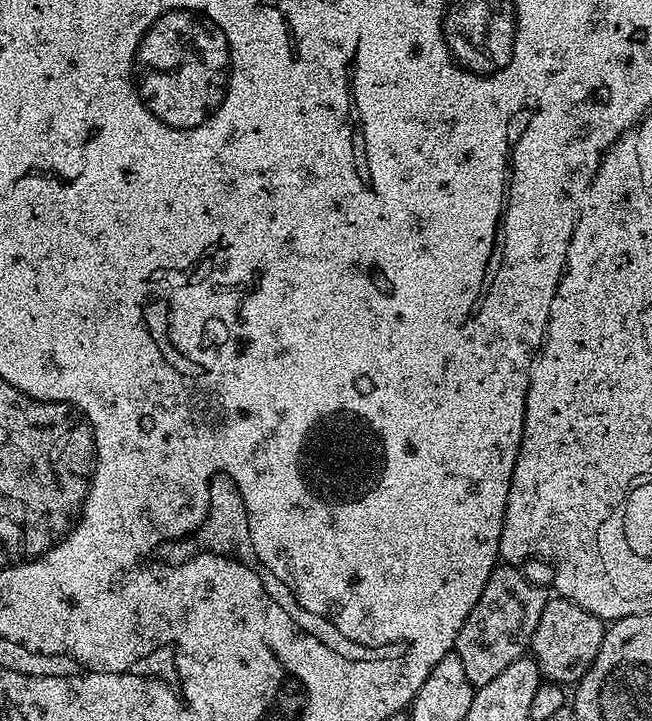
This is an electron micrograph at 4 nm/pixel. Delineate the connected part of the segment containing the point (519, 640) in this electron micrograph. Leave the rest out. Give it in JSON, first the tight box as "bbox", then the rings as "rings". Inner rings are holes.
{"bbox":[454,566,549,689],"rings":[[[498,566],[490,574],[478,602],[474,602],[474,610],[464,620],[462,630],[458,630],[454,654],[462,658],[462,666],[466,669],[466,678],[471,682],[473,689],[486,686],[493,678],[498,678],[510,662],[525,655],[532,643],[532,635],[538,626],[538,618],[542,618],[542,610],[546,606],[549,597],[536,584],[531,584],[526,577],[520,573],[521,569],[516,566]]]}

